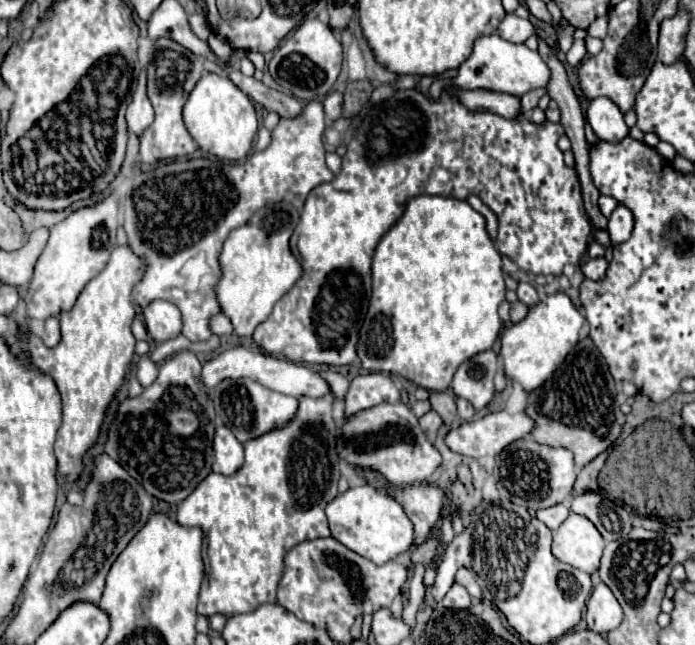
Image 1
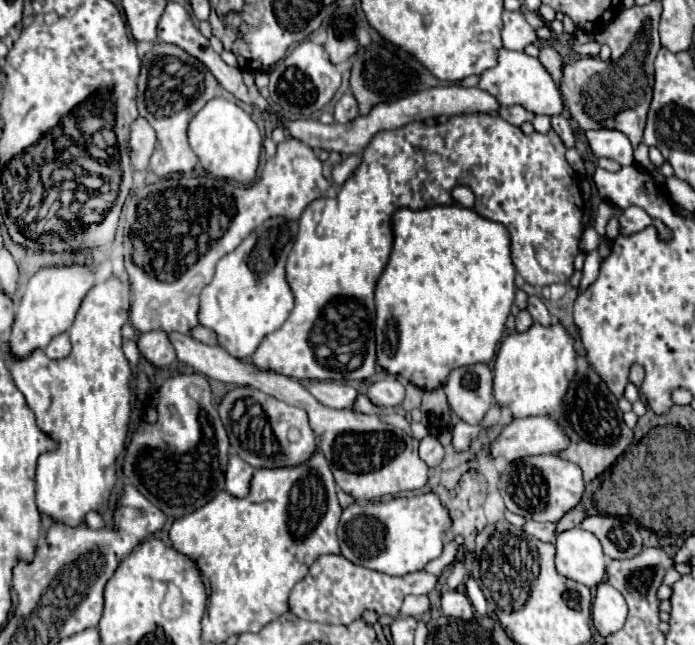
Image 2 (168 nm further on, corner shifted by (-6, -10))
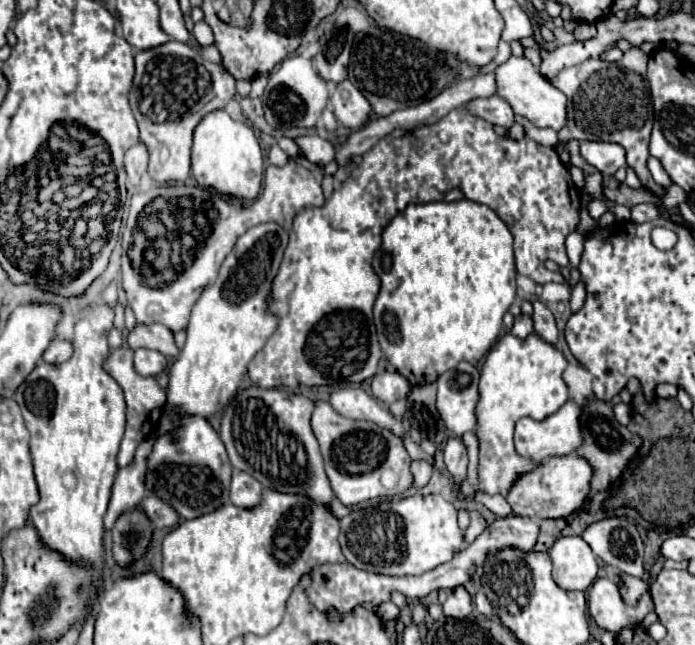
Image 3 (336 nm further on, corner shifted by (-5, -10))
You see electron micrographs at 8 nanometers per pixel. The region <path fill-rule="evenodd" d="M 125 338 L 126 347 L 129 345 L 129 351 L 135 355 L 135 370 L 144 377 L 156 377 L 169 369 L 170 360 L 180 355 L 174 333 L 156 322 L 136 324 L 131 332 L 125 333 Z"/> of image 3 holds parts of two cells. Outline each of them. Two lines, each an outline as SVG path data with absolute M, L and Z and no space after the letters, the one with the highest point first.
M156 322L146 325L136 324L131 332L125 333L125 338L125 345L127 348L129 345L131 352L139 348L153 349L163 353L170 360L180 355L180 348L176 345L174 333Z
M139 348L132 352L135 361L132 363L137 373L144 377L156 377L158 374L169 369L170 359L153 349Z

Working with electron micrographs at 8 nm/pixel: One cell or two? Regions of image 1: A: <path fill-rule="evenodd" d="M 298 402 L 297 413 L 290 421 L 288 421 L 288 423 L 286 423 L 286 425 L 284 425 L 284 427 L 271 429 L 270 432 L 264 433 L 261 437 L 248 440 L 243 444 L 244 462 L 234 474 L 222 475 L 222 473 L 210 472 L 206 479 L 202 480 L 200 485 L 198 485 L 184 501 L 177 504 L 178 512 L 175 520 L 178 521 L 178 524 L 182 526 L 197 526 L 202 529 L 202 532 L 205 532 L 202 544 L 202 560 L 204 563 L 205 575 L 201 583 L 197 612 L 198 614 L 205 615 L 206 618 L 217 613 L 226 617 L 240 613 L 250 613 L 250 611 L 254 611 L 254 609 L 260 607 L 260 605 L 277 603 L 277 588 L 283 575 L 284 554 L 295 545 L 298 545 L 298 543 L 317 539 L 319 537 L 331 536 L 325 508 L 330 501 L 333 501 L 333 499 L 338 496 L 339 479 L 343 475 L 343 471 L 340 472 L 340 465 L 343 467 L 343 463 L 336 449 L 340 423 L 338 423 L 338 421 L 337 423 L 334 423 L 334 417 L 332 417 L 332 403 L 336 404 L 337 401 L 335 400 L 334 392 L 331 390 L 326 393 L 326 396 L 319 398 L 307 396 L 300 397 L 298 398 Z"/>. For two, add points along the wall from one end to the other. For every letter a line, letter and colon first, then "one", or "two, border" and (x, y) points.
A: one

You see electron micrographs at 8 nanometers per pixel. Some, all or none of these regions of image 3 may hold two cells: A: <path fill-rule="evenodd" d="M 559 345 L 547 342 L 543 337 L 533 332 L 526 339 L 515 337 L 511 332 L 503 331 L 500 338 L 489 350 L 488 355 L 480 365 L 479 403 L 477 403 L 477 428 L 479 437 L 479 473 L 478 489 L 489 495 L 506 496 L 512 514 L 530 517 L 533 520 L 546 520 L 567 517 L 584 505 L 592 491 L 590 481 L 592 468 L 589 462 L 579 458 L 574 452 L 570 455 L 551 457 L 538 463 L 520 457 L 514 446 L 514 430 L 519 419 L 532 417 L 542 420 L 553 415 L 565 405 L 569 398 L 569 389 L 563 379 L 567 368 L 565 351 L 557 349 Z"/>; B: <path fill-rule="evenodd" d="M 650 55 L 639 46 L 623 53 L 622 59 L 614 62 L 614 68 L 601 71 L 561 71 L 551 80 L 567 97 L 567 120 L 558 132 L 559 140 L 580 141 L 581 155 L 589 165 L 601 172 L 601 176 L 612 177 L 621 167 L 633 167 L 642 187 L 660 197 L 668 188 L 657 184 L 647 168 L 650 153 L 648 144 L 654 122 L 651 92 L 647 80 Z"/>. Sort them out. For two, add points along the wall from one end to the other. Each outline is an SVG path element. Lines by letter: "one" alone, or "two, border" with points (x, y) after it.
A: two, border (537, 463), (530, 470), (524, 471), (511, 484), (506, 495)
B: two, border (580, 142), (587, 139), (617, 142), (624, 149), (626, 165)

